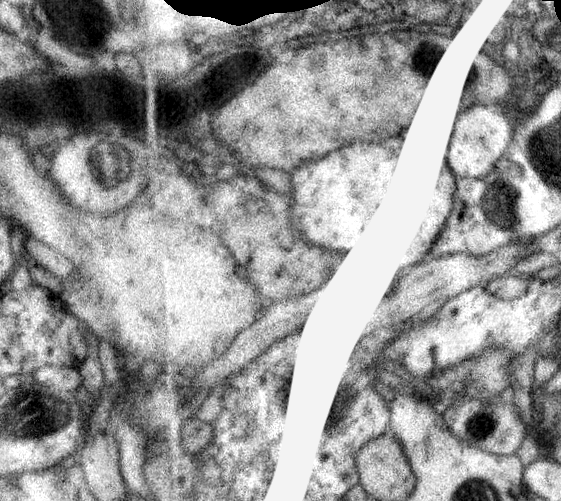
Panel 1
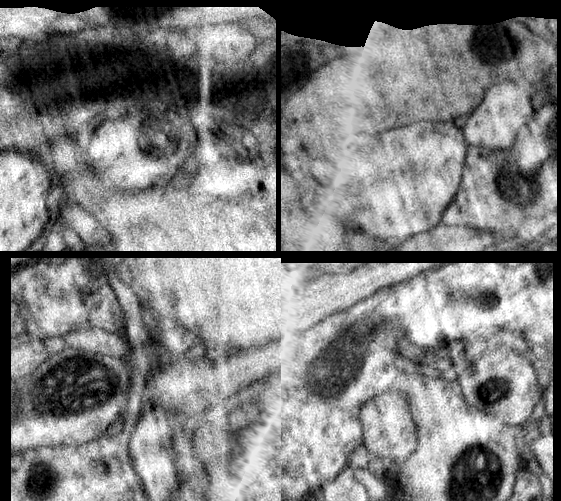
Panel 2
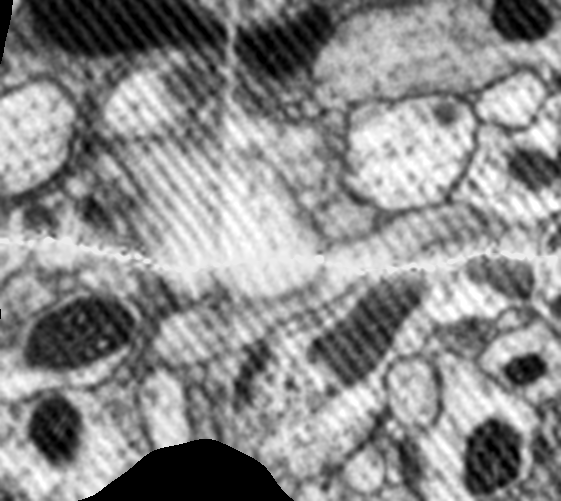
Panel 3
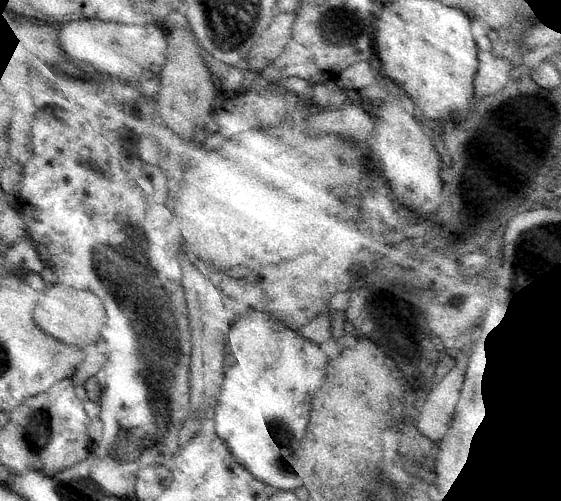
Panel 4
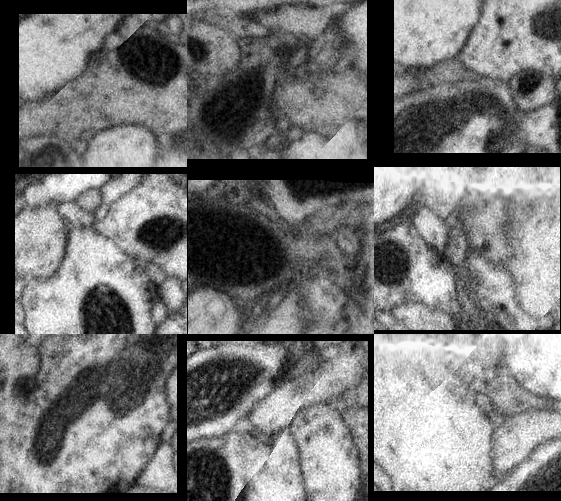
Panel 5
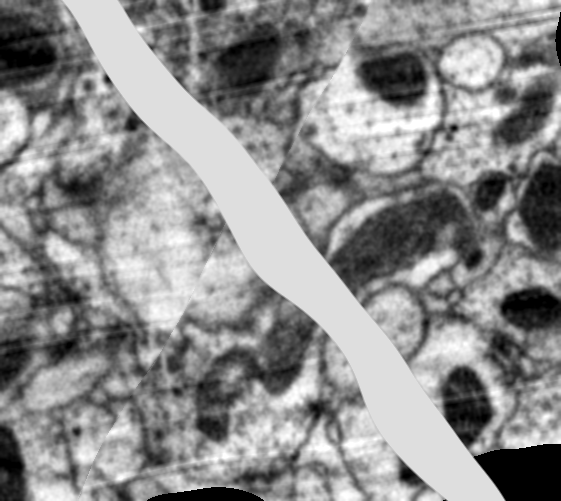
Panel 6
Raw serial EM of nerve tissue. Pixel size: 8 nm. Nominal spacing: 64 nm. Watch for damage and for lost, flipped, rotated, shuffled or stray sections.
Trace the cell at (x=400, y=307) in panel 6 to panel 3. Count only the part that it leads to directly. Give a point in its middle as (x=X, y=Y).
(x=416, y=400)

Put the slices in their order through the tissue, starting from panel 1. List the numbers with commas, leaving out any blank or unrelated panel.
1, 2, 3, 4, 5, 6

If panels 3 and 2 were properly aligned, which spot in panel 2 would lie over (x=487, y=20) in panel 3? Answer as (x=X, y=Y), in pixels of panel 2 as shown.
(x=467, y=46)

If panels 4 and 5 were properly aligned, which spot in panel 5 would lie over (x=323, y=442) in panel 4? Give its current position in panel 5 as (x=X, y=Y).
(x=47, y=114)

